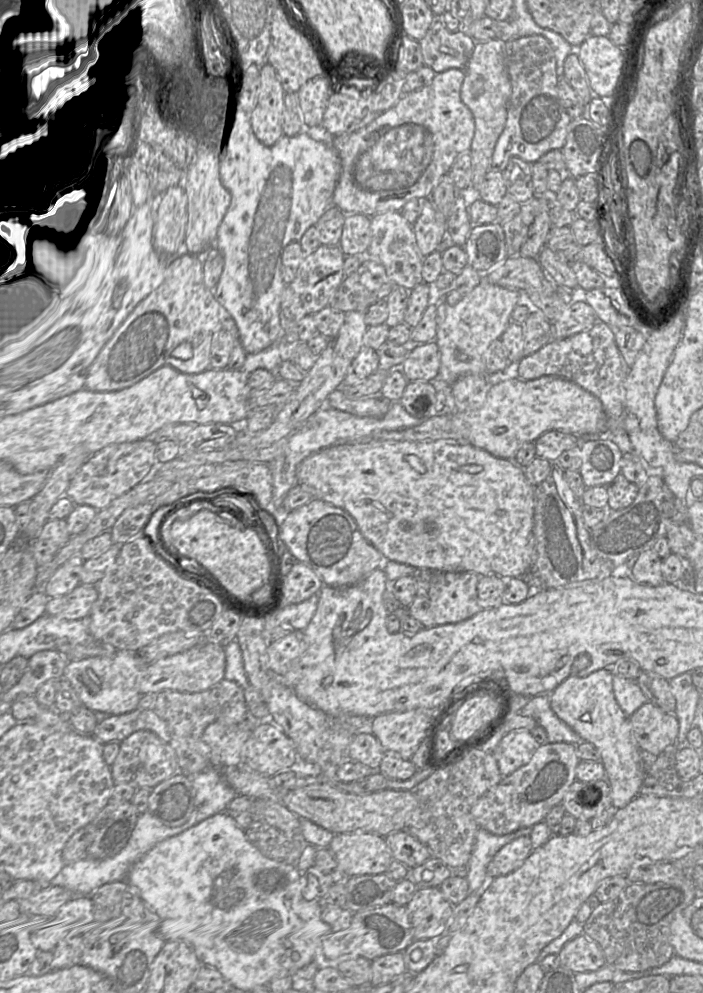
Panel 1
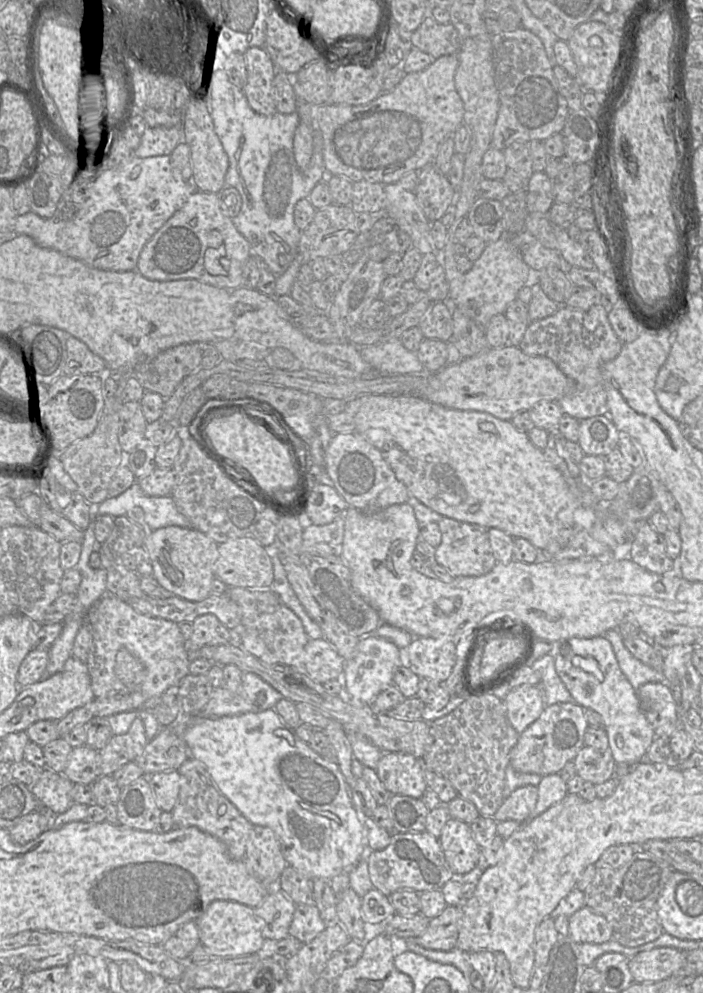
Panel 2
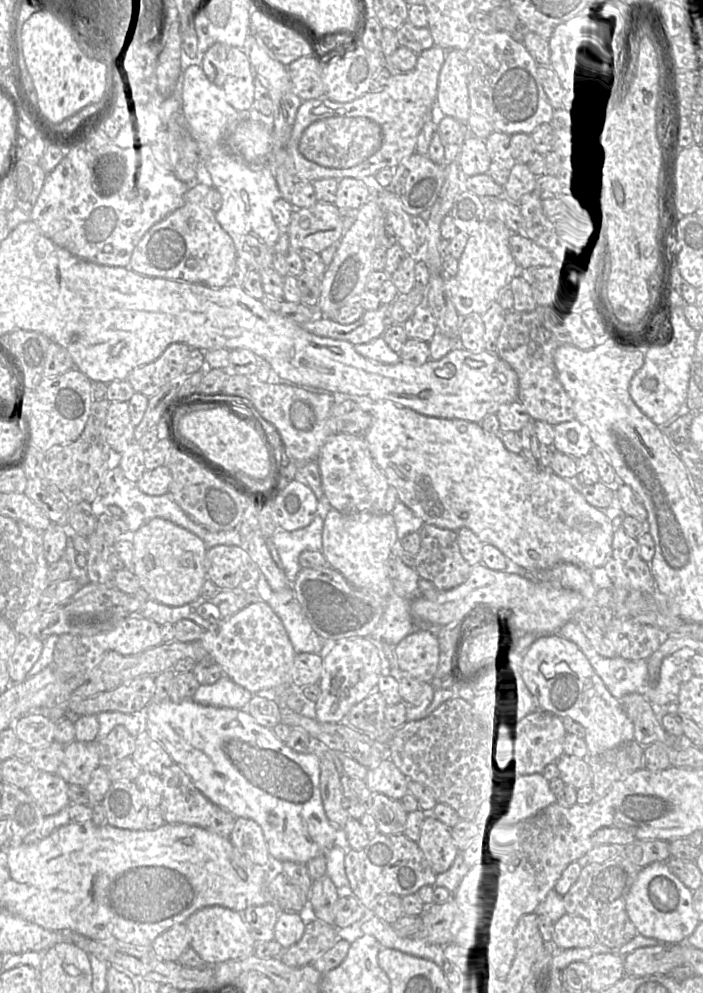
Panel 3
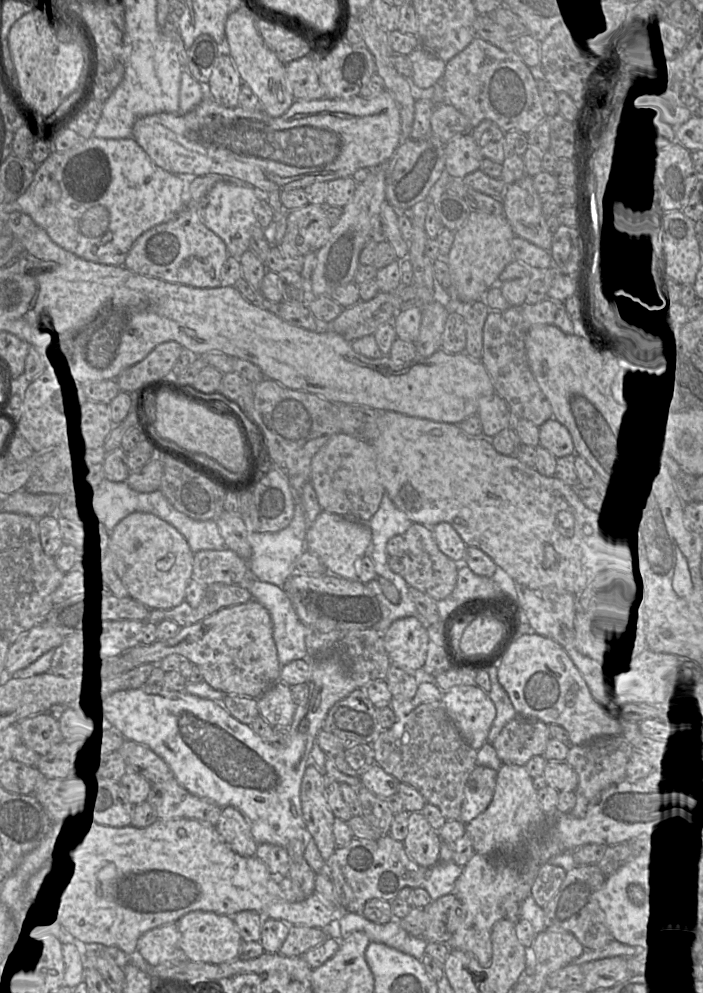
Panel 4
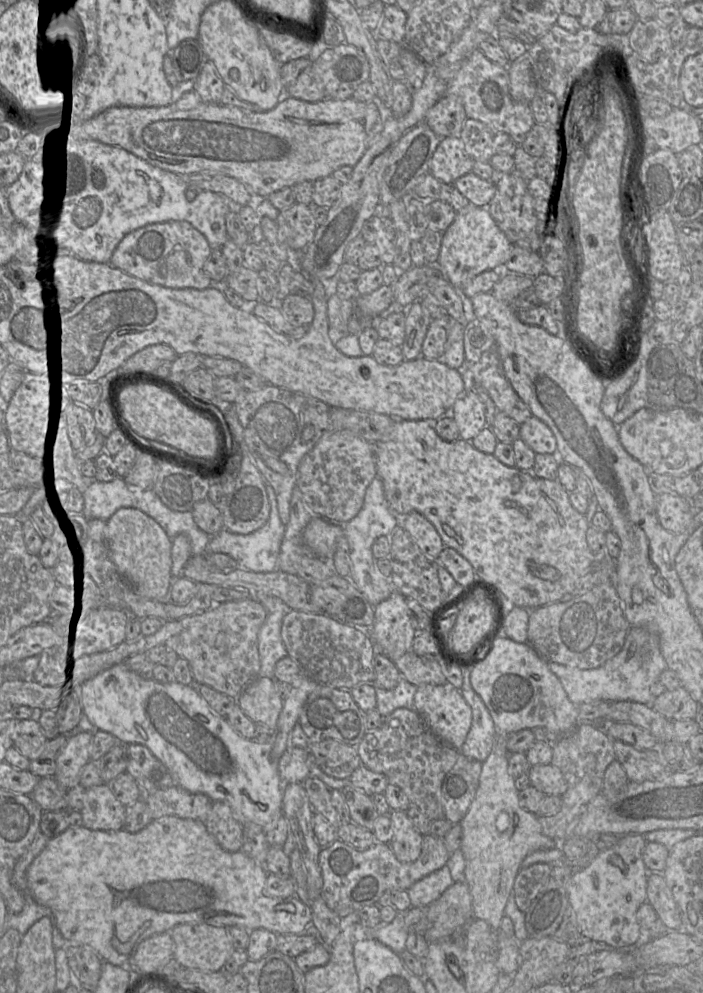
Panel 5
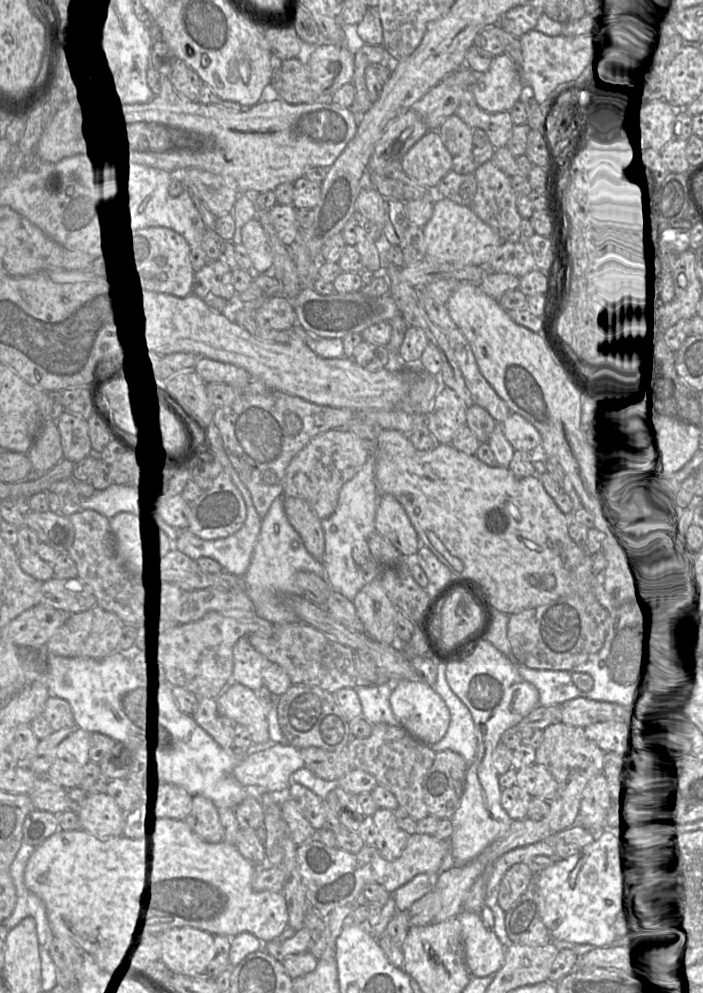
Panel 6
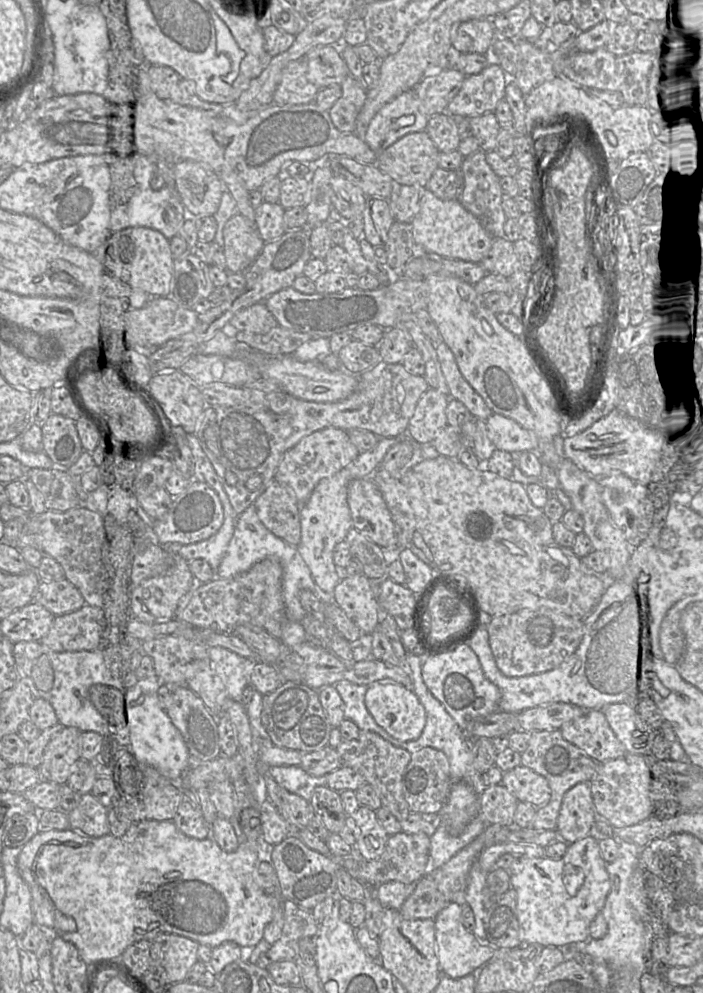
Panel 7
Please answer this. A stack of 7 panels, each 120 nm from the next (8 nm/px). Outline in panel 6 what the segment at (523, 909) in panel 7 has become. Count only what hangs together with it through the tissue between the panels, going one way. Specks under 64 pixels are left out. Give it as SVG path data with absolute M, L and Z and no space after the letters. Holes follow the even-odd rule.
M606 830L593 835L594 841L578 853L538 872L537 885L544 900L543 922L554 940L601 948L617 940L614 929L624 900L626 867L620 861L620 837Z

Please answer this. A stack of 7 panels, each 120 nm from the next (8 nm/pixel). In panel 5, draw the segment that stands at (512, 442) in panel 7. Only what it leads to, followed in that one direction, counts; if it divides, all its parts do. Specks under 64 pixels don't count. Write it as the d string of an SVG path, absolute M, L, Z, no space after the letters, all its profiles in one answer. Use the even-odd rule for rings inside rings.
M535 416L520 424L521 439L536 454L555 454L557 442L552 430Z

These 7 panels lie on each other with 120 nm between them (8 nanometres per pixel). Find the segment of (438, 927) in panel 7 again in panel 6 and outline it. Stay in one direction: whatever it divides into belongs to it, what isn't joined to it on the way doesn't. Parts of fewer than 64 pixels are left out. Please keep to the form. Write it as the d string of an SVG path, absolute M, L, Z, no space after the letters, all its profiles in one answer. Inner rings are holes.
M462 910L457 918L461 925L465 963L471 976L494 975L504 964L505 946L500 942L492 929L485 927L483 920L477 913Z

